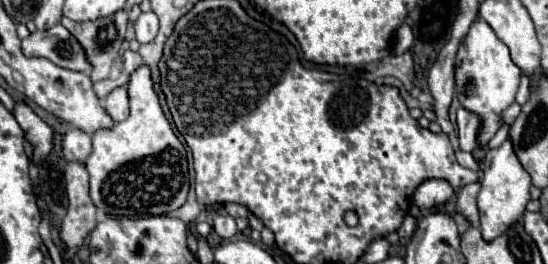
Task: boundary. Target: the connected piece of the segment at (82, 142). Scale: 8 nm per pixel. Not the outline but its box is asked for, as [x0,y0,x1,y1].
[63,128,91,164]

